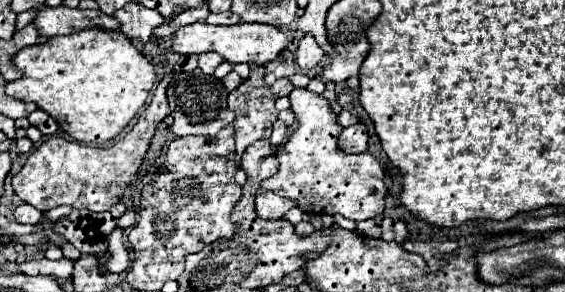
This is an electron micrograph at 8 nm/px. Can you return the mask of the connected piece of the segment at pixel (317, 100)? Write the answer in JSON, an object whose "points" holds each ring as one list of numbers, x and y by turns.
{"points":[[295,88,289,94,291,108,297,114,299,128,291,134,285,146,277,148,279,172,261,182,261,188,289,198,303,212,313,214,343,214,351,220,375,218,385,210,385,170,369,154,345,154,337,148,337,138,341,126,335,120,335,112,329,100,309,92,305,88]]}

